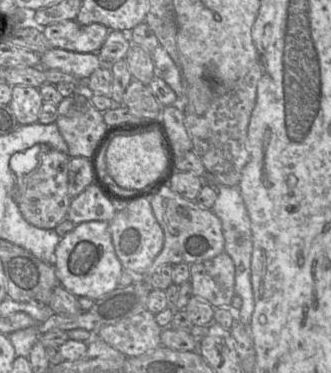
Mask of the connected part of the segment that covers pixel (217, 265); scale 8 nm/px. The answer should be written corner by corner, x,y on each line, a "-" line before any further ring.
224,251
217,256
190,265
193,295
209,302
214,308
231,304
234,296
235,266

